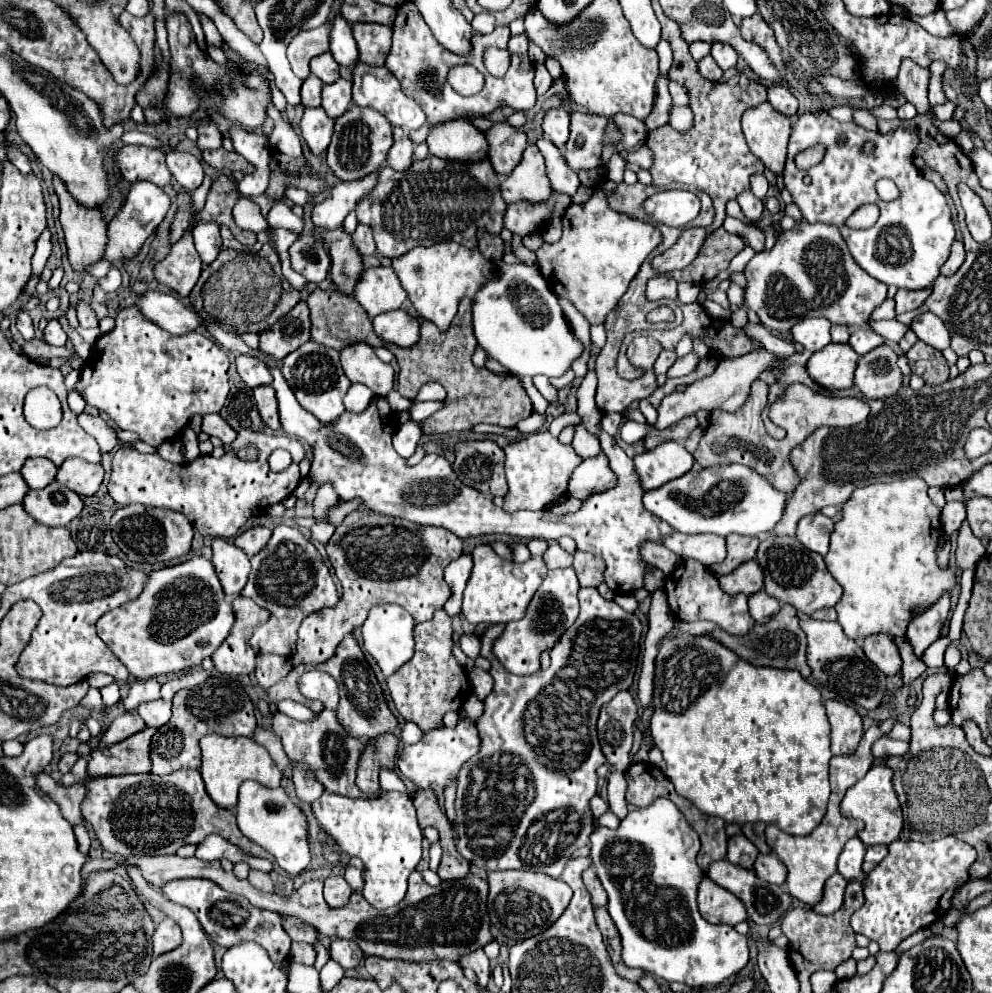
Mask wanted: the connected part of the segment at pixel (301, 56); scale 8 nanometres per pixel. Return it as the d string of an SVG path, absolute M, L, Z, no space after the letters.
M330 23L312 31L298 33L288 45L288 61L292 65L294 75L306 79L310 59L326 53L328 49L330 49Z

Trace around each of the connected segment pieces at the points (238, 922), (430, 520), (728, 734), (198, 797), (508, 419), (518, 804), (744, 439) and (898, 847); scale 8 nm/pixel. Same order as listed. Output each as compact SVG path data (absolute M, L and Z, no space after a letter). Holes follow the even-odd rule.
M176 879L170 881L162 887L164 895L178 905L188 907L200 921L202 929L208 933L208 937L218 943L220 947L234 947L244 941L254 941L262 945L272 963L278 967L288 965L288 955L290 955L290 937L280 925L280 915L268 909L258 909L246 901L246 897L236 895L236 893L226 893L220 885L214 885L214 881L206 879Z
M146 291L138 295L136 299L138 311L150 321L156 321L164 331L172 335L184 335L188 331L198 329L204 325L216 341L238 355L254 355L258 359L264 359L272 373L274 381L272 387L276 389L278 397L278 409L282 417L282 429L290 437L298 437L304 443L308 443L314 451L312 467L306 477L310 485L322 487L330 483L336 491L336 495L342 501L352 501L352 499L362 499L360 509L370 509L374 513L390 515L390 517L400 517L408 519L412 523L420 525L434 525L452 531L460 539L466 537L482 537L482 535L496 535L496 533L510 533L518 537L528 537L528 539L560 539L562 535L568 535L576 541L576 547L580 551L588 551L600 559L604 559L606 569L604 569L604 581L614 593L632 593L644 585L644 577L652 565L648 565L640 549L646 541L662 545L662 537L668 537L674 533L666 521L654 517L650 511L644 509L642 505L642 489L638 483L638 475L634 471L632 459L614 443L614 439L608 433L600 433L600 445L606 449L606 455L610 459L610 465L614 473L618 475L618 487L602 493L594 493L588 499L582 501L582 509L578 513L566 513L566 515L556 515L550 513L548 509L544 511L516 511L514 515L504 513L500 507L492 503L490 497L484 493L478 493L476 489L466 487L462 481L458 481L456 473L452 471L450 461L446 461L444 455L440 453L428 453L418 465L408 465L406 459L402 459L394 447L392 447L392 433L396 429L398 417L390 409L388 401L384 397L378 397L378 401L372 401L362 413L352 413L344 411L338 421L330 425L320 425L312 427L312 419L316 419L312 413L308 413L300 403L296 401L292 389L284 381L280 367L272 363L270 357L266 357L262 351L250 349L240 335L224 331L218 323L204 323L200 315L194 311L186 309L176 297L160 291Z
M672 629L670 637L666 635L660 643L660 651L656 657L656 671L654 671L654 695L652 695L652 721L650 721L650 733L654 739L654 745L662 751L666 761L666 777L674 783L676 791L690 799L702 813L722 817L728 823L774 823L782 831L790 835L808 835L816 825L822 821L826 813L826 803L830 797L830 781L828 781L828 761L830 761L830 725L824 713L824 703L820 697L820 691L808 683L798 671L786 669L770 669L770 667L752 667L746 661L740 659L736 653L730 653L730 649L724 649L724 645L718 645L714 637L710 635L688 635L682 639L684 631Z
M80 757L76 765L62 777L62 785L86 783L88 797L84 799L82 815L92 825L100 843L108 853L134 855L134 853L158 853L172 855L182 845L204 841L206 835L218 833L230 843L238 845L254 857L264 857L274 861L260 845L254 845L242 835L234 821L234 809L218 809L204 789L204 781L198 769L182 769L170 775L110 775L110 777L90 777L88 761Z
M464 297L460 309L446 333L440 333L432 322L424 321L420 326L420 339L410 348L396 349L399 373L398 392L402 397L414 397L422 383L438 381L446 389L444 409L434 413L432 419L424 421L426 435L446 435L464 429L472 429L478 423L496 423L502 427L514 427L520 419L532 413L532 401L524 391L520 379L512 373L492 373L486 367L474 367L472 355L476 351L476 337L472 333L472 301Z
M584 587L578 593L580 615L572 627L560 637L552 647L552 665L544 671L536 671L528 677L518 677L508 673L500 661L492 655L492 645L504 631L504 625L490 625L482 637L482 657L486 657L492 667L490 675L494 679L494 689L484 701L484 715L476 723L482 749L462 765L458 773L456 791L456 829L458 829L458 851L472 865L486 871L542 871L550 877L560 877L568 857L588 845L588 837L594 829L594 817L590 813L590 799L596 795L596 769L606 763L600 751L596 735L598 711L608 703L618 691L632 685L636 671L636 659L640 653L640 619L632 613L620 609L614 601L606 601L594 587ZM538 821L538 839L530 837L530 827Z
M754 381L752 389L750 389L750 399L746 401L746 405L742 409L738 409L736 413L726 413L726 411L712 411L712 419L708 429L702 435L702 441L696 449L696 461L700 467L712 467L712 465L730 465L730 463L740 463L746 465L754 471L758 471L762 477L766 477L770 481L770 485L774 485L774 489L782 489L782 493L790 495L794 491L794 487L798 485L798 475L790 465L790 451L794 449L790 445L790 441L782 439L776 441L772 439L762 423L762 409L768 403L768 383L764 381ZM714 441L722 441L728 443L728 455L712 455L712 443Z
M942 837L932 843L898 839L888 849L890 853L864 881L864 907L850 919L854 933L876 941L880 951L894 951L906 937L936 921L938 911L946 913L954 891L966 883L966 871L976 859L976 849L956 837Z

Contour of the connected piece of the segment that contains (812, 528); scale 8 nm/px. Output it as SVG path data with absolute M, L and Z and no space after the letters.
M812 513L800 519L796 539L810 551L826 555L830 535L834 529L834 521L822 513Z

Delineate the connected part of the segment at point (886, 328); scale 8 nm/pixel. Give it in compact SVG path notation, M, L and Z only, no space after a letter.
M890 319L890 321L868 321L868 325L870 325L870 329L874 329L878 335L882 335L888 341L900 341L902 335L908 331L908 327L898 323L896 319Z

